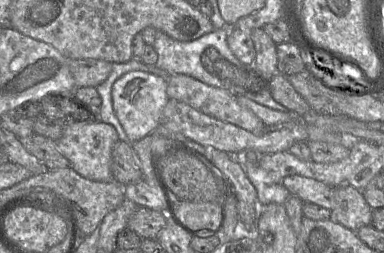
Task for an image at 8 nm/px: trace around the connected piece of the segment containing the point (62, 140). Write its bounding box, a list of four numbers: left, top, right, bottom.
[55,119,119,182]

